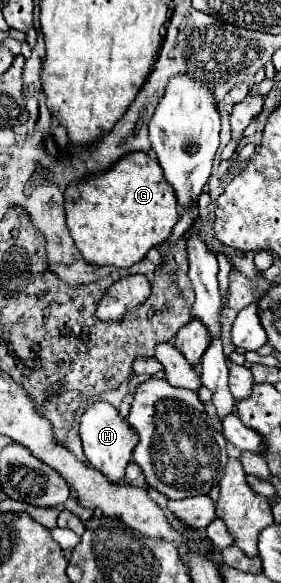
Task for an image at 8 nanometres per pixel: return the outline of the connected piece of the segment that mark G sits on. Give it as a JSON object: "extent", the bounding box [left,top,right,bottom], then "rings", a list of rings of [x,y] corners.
{"extent":[65,153,179,267],"rings":[[[127,153],[117,165],[73,181],[65,189],[65,213],[71,237],[83,259],[93,265],[131,267],[151,247],[161,245],[179,219],[173,187],[165,183],[153,155]]]}

